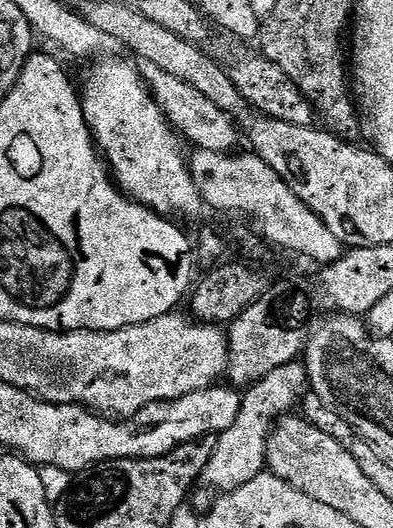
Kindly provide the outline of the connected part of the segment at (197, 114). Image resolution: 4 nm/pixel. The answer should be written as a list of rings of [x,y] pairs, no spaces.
[[[154,62],[143,64],[145,84],[149,89],[151,98],[161,106],[165,118],[173,124],[175,130],[187,138],[197,148],[204,148],[216,152],[231,152],[240,137],[240,131],[229,114],[216,106],[204,93],[198,91],[193,85],[184,82],[180,77],[159,67]]]

